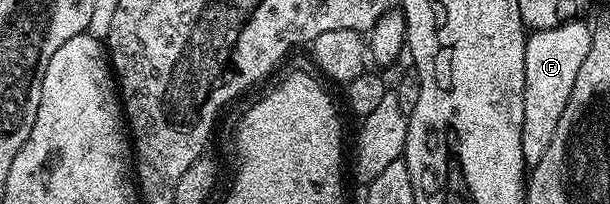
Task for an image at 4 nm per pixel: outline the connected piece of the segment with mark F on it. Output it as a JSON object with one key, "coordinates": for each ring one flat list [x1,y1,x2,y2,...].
{"coordinates":[[573,21,560,22,555,28,534,30,525,39,521,143,525,165,529,168,537,166,547,153,547,144,551,144,551,136,555,136,555,128,559,128,559,116,563,116,563,108,567,108,567,96,571,96,571,88,575,88,575,76,579,76,579,68,583,60,587,60,591,48,592,29]]}

